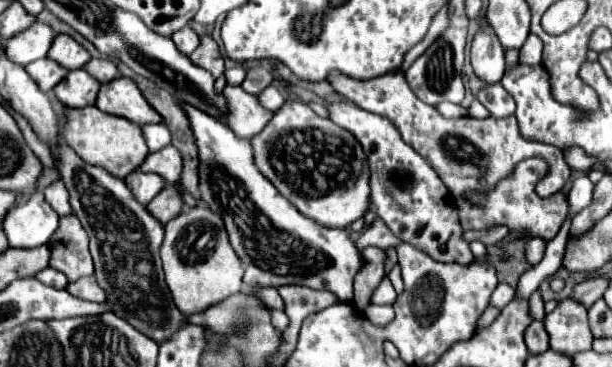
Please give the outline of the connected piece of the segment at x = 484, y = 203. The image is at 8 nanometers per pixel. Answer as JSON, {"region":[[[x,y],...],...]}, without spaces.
{"region":[[[541,159],[523,161],[513,171],[513,177],[507,177],[505,181],[501,181],[501,185],[497,185],[497,189],[493,189],[491,193],[487,195],[469,193],[469,197],[457,199],[459,219],[461,219],[463,229],[467,231],[467,229],[487,229],[493,225],[507,225],[511,231],[527,231],[529,237],[543,237],[545,241],[553,239],[563,219],[567,217],[569,205],[563,193],[555,193],[549,199],[541,199],[535,195],[535,185],[545,175],[545,169],[547,165]]]}

